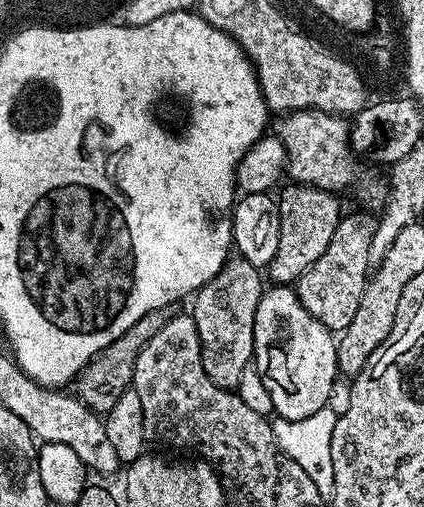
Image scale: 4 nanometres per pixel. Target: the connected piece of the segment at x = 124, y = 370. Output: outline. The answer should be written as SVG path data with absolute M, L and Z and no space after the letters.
M168 309L156 310L135 320L135 324L131 324L131 328L127 328L127 332L119 336L119 340L111 340L111 344L107 344L107 348L100 350L77 375L75 379L76 397L98 415L108 414L111 408L115 408L115 400L119 400L119 396L123 396L123 392L132 387L135 360L139 360L139 352L143 352L147 340L151 340L151 336L155 336L155 332L159 332L159 328L163 328L163 324L167 324L170 317Z

